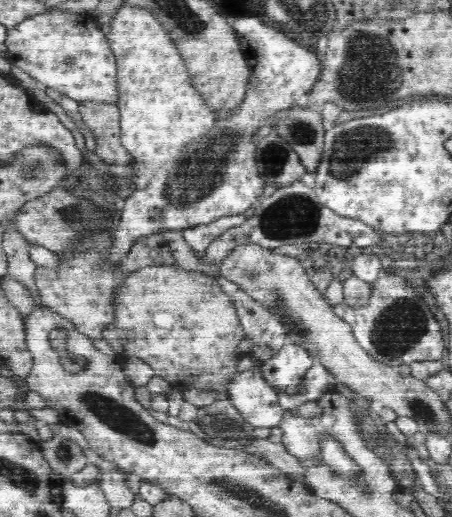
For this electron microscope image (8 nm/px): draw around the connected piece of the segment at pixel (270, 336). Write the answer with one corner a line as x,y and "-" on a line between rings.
219,273
217,281
224,289
224,293
232,297
240,323
246,333
246,339
253,340
253,345
259,348
269,348
272,357
275,357
288,338
287,328
281,322
281,318
273,310
263,309
263,306
259,306
255,300
248,297
247,293
241,291
238,285
227,281

